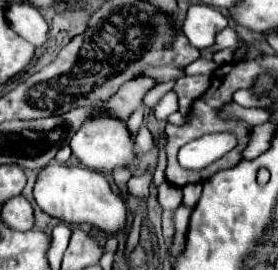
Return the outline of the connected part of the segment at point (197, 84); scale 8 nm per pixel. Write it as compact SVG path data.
M199 74L199 76L183 76L175 84L175 92L179 96L179 112L187 114L191 108L191 102L199 98L205 90L209 88L209 76Z

